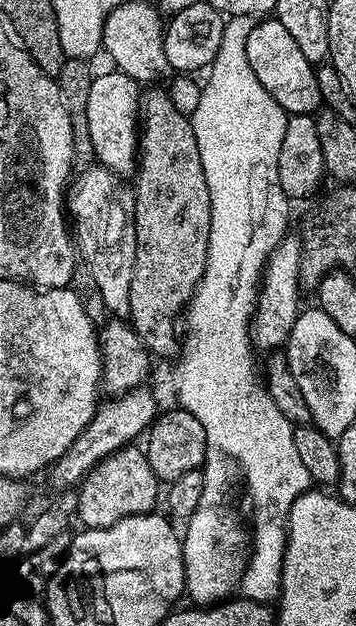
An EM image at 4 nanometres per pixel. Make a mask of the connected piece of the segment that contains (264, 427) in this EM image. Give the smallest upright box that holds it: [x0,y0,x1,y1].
[174,16,312,608]

